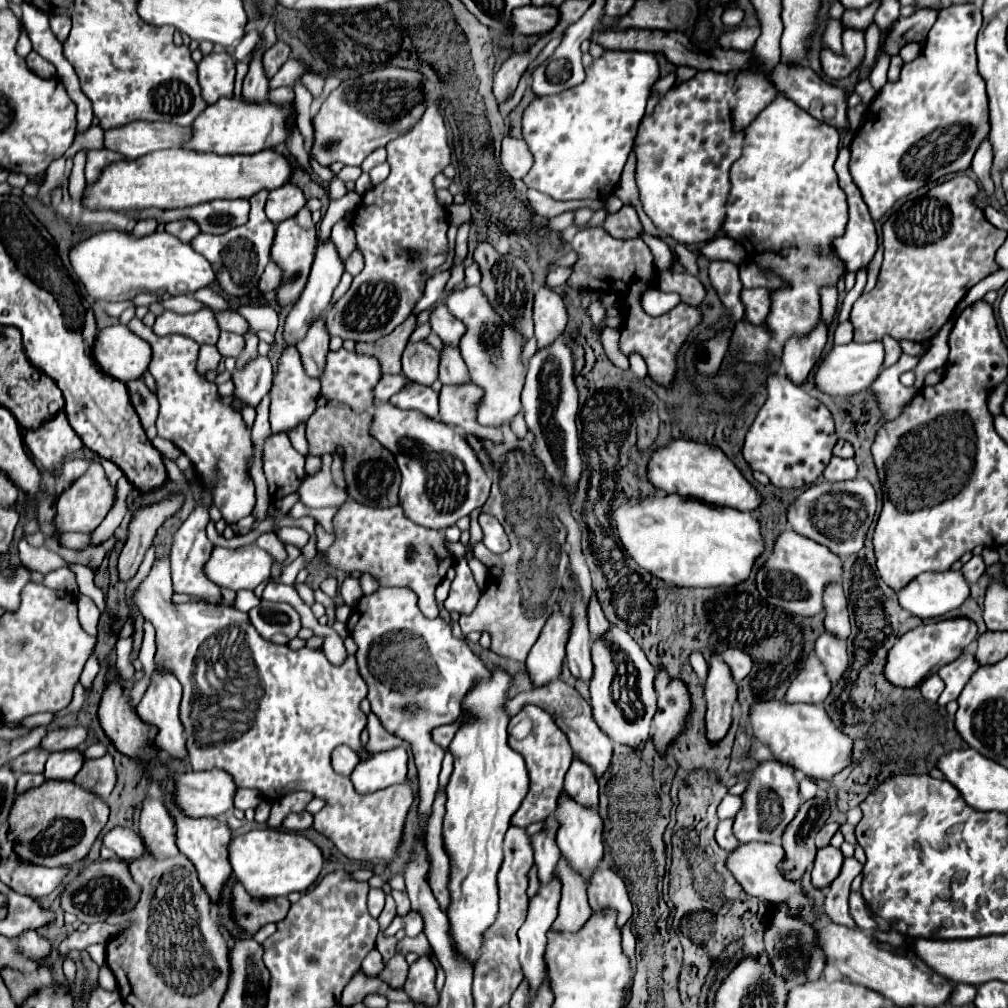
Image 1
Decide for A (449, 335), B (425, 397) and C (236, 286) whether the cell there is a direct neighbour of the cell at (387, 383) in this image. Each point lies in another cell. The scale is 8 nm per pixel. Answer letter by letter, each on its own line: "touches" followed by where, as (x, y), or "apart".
A: apart
B: touches (397, 391)
C: apart

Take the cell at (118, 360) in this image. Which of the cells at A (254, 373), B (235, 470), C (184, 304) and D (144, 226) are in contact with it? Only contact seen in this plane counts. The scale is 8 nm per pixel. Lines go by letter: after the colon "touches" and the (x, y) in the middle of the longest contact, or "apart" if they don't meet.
A: apart
B: touches (142, 339)
C: apart
D: apart

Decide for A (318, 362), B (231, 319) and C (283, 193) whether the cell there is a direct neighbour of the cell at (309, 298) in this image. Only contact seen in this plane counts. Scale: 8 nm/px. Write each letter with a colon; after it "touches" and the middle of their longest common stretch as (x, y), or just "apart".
A: touches (308, 330)
B: apart
C: apart

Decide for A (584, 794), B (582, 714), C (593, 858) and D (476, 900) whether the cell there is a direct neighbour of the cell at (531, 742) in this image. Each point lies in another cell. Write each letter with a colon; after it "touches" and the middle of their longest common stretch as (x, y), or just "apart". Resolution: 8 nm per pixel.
A: touches (565, 773)
B: touches (554, 723)
C: touches (556, 800)
D: touches (527, 774)

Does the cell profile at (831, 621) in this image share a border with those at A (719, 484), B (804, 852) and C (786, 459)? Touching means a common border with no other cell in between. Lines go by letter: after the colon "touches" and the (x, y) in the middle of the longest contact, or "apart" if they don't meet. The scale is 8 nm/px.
A: apart
B: apart
C: apart

